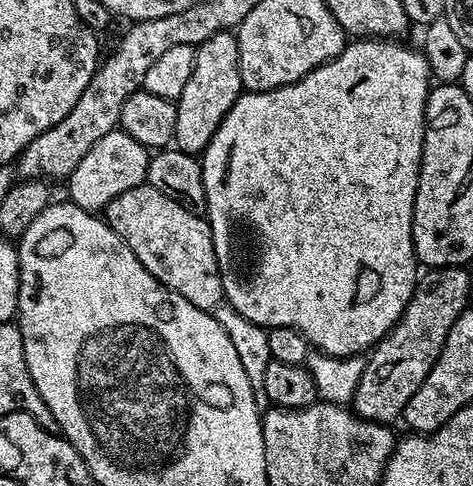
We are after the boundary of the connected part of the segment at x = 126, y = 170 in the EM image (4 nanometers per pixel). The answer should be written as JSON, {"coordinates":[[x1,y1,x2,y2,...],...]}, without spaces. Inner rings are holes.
{"coordinates":[[117,127,98,139,66,178,67,196,73,205,89,211,104,211,118,195,145,184,150,151,138,139]]}

